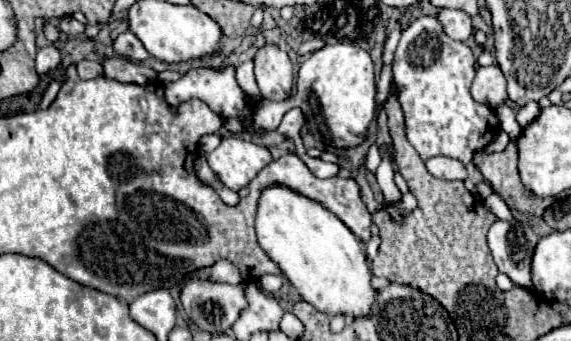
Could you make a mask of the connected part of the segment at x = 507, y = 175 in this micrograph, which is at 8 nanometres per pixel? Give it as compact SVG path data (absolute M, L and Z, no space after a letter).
M513 140L503 152L477 152L475 166L511 208L541 216L543 210L555 202L555 198L551 196L539 198L525 192L525 186L521 184L521 176L517 172L517 140Z

